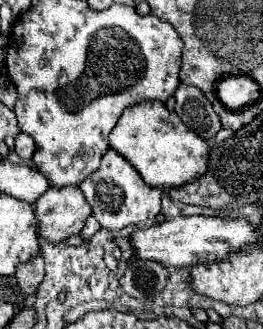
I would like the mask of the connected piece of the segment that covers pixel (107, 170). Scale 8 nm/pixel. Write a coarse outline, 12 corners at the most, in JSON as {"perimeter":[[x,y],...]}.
{"perimeter":[[113,149],[79,187],[109,231],[151,221],[161,189]]}

